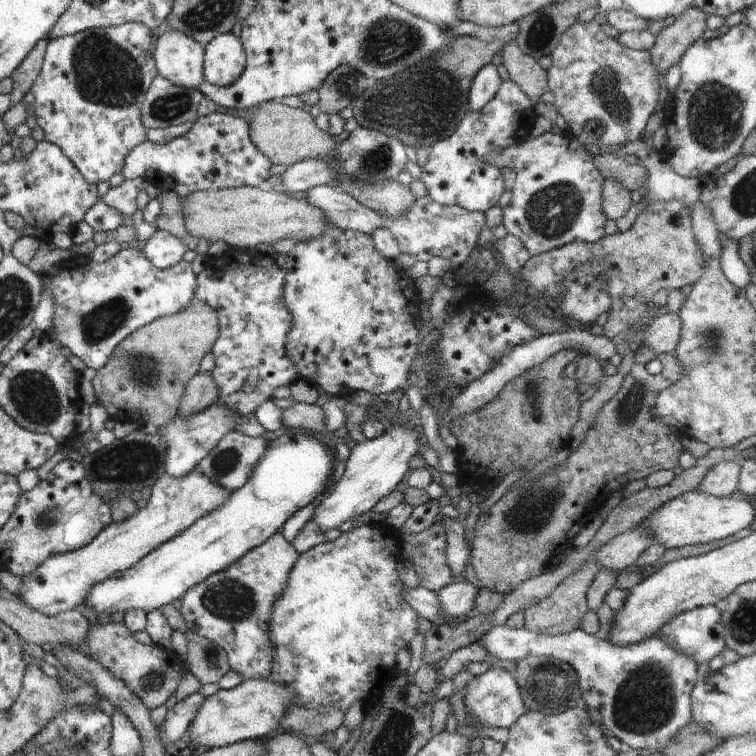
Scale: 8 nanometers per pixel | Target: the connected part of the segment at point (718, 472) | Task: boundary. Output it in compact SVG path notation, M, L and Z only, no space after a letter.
M738 460L720 461L708 470L708 474L702 478L697 490L716 497L728 498L738 495L740 469L741 464Z

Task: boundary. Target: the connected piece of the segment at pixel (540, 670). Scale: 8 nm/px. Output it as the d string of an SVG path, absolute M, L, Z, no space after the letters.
M528 655L520 659L514 668L514 680L521 691L525 708L542 714L560 714L583 704L576 670L571 664L558 658Z

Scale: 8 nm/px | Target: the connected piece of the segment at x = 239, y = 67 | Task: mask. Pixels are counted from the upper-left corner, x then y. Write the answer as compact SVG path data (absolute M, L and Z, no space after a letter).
M232 32L219 34L204 48L203 74L206 82L226 87L240 78L246 64L240 38Z

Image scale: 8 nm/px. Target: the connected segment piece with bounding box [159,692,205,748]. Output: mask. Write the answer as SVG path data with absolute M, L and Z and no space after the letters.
M194 692L179 700L172 709L168 710L165 721L159 727L160 740L162 740L164 748L167 748L170 743L184 740L184 736L190 728L190 722L204 700L205 697L200 692Z

